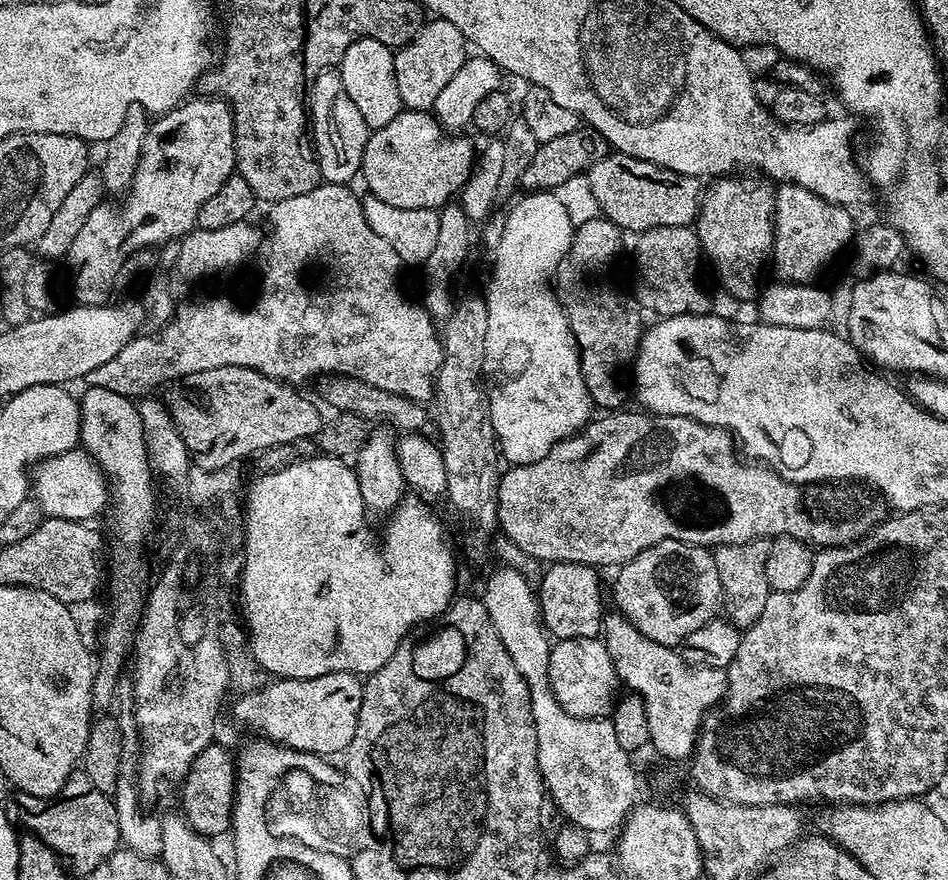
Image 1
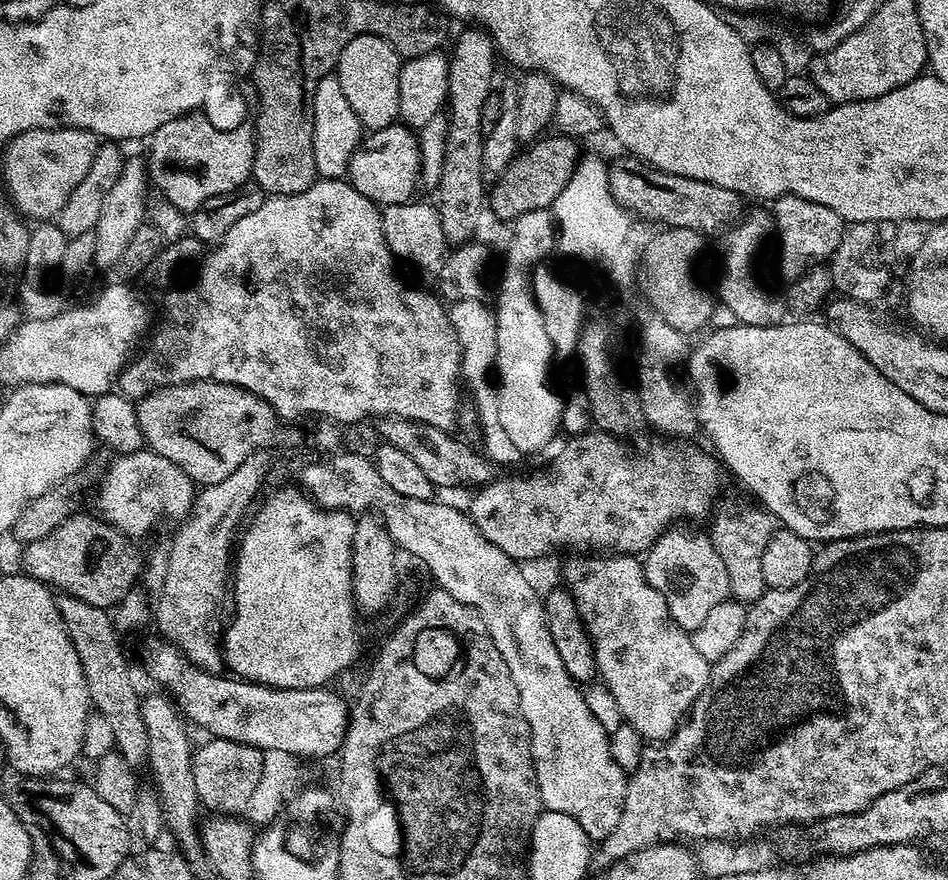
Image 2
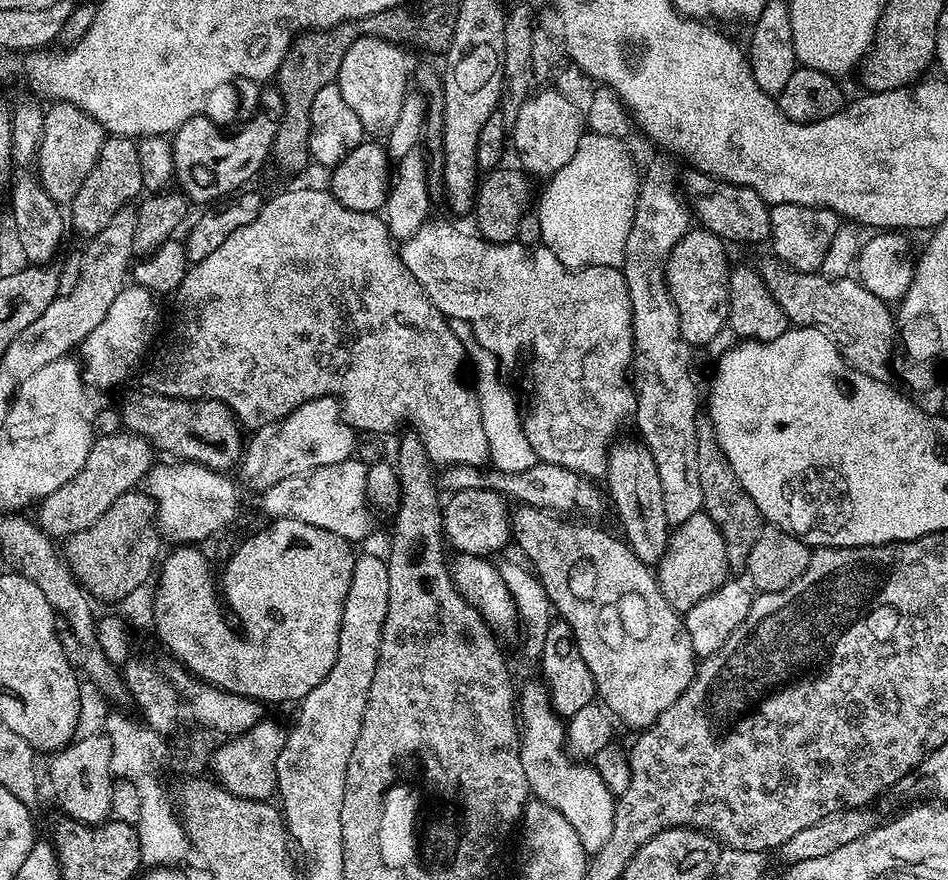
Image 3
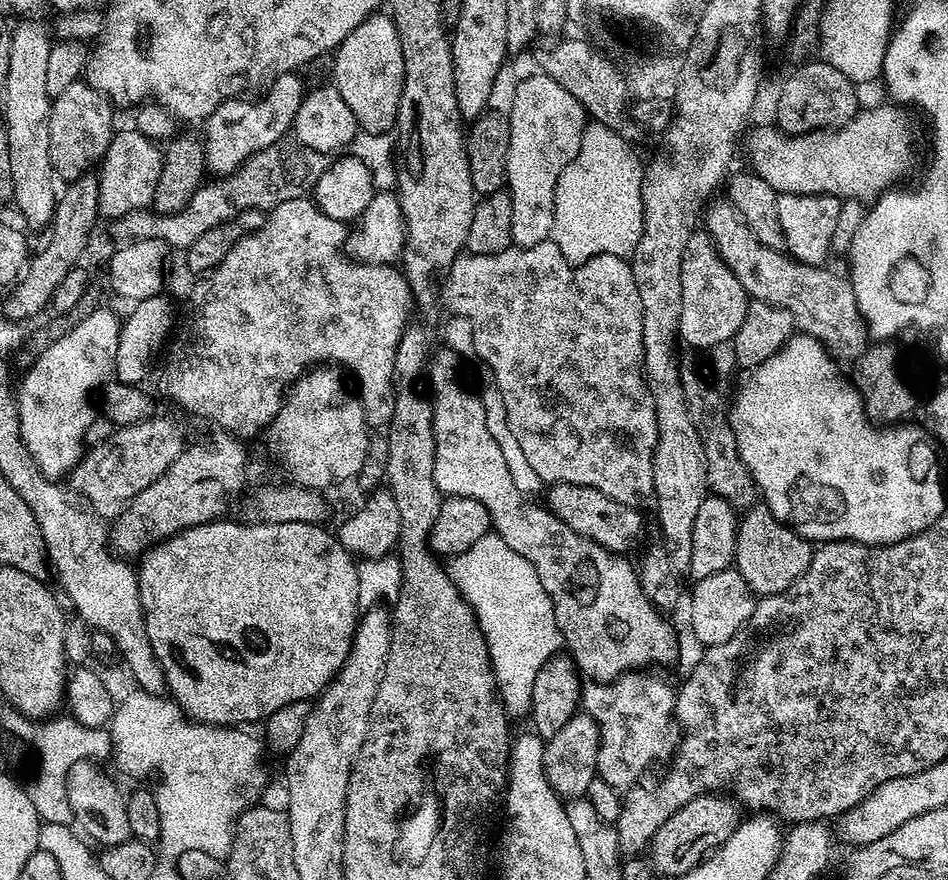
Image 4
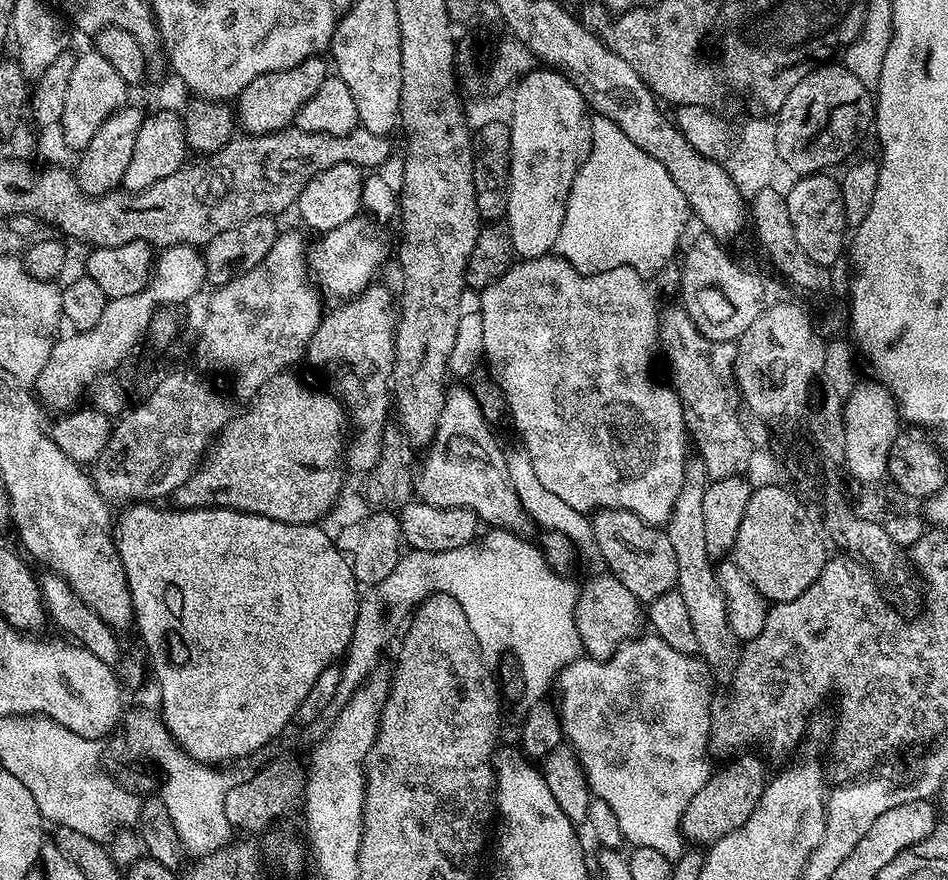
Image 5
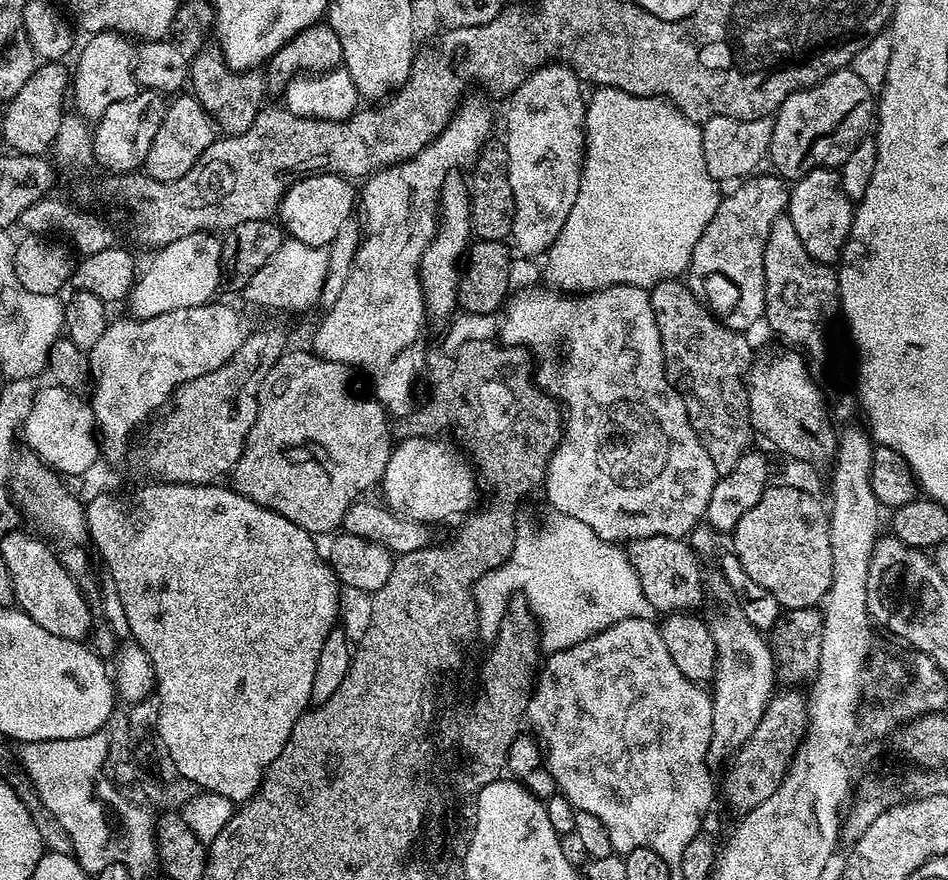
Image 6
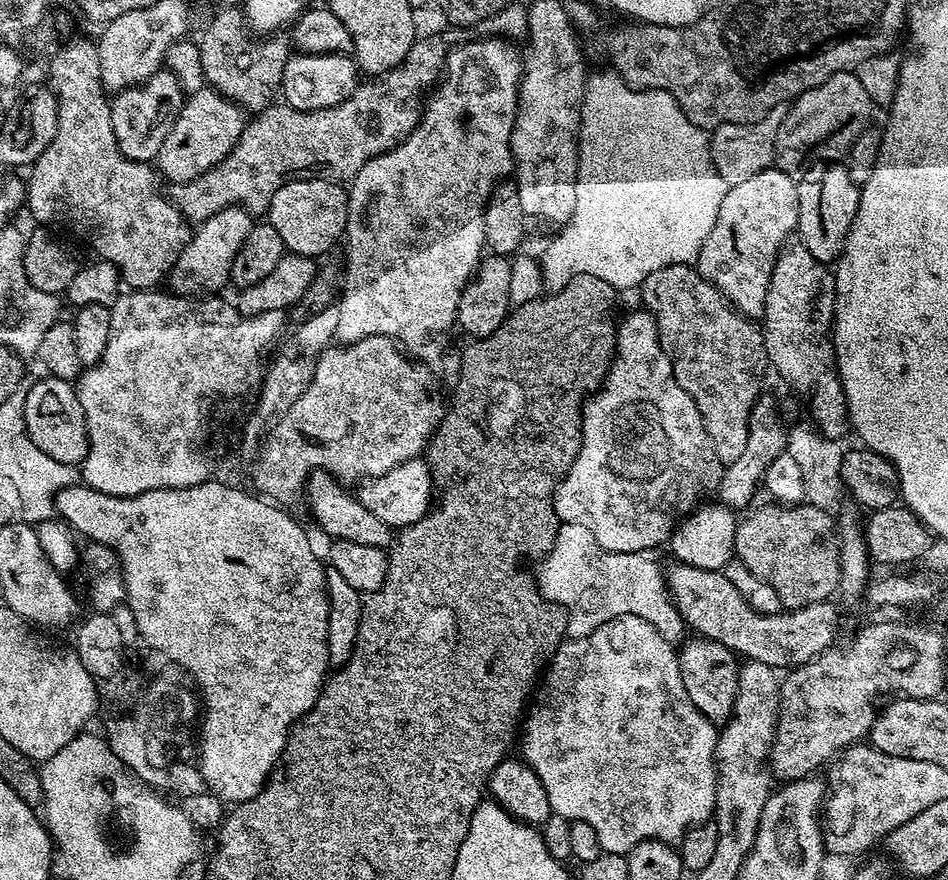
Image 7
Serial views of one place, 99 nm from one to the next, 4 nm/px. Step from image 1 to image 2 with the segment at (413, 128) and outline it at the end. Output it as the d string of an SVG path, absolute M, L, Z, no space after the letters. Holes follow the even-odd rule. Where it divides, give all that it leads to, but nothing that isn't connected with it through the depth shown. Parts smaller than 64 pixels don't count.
M397 122L385 128L375 129L363 137L362 143L348 163L346 179L358 190L366 194L377 206L406 204L420 184L420 146L413 129Z

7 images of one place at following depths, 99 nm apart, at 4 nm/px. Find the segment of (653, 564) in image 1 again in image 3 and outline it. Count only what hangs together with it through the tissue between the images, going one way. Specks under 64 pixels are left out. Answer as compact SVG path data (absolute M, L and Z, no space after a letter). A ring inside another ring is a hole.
M703 510L690 514L686 522L675 525L668 538L668 548L655 565L656 583L660 585L666 602L683 614L689 608L702 602L706 594L718 590L729 579L730 565L726 554L726 542L718 526Z

